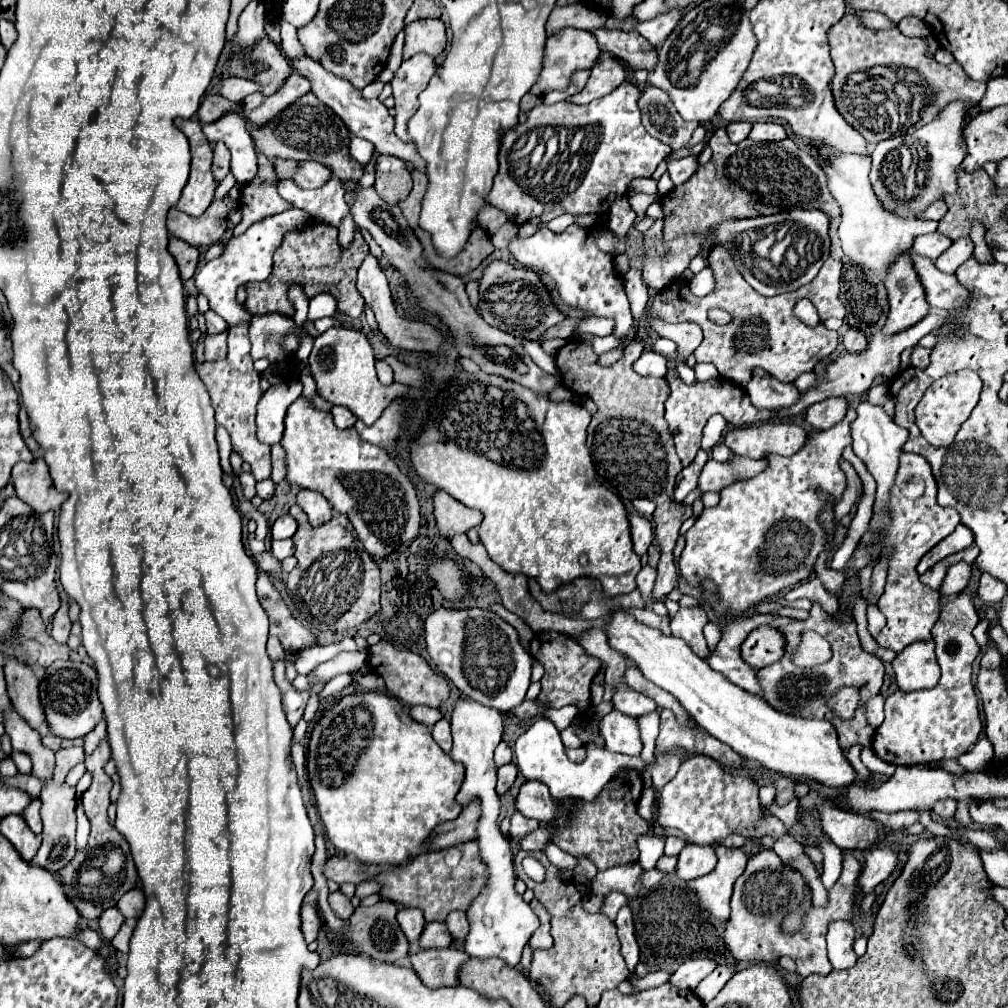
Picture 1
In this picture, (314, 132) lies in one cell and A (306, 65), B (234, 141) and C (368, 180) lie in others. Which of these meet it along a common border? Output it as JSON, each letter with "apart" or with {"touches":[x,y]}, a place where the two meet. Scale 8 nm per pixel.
{"A":{"touches":[332,110]},"B":{"touches":[253,138]},"C":{"touches":[363,174]}}

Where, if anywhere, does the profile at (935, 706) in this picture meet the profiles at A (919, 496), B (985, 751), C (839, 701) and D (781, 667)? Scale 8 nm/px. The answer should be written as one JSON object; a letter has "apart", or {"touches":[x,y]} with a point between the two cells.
{"A":{"touches":[934,624]},"B":{"touches":[968,750]},"C":"apart","D":{"touches":[872,738]}}

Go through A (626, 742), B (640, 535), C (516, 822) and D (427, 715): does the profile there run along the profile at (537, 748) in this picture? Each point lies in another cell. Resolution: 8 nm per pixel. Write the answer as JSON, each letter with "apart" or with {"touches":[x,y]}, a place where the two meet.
{"A":{"touches":[618,752]},"B":"apart","C":"apart","D":"apart"}

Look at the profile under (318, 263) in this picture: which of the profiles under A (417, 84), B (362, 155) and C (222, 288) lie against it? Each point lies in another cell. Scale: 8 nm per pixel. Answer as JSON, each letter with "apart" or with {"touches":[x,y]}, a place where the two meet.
{"A":"apart","B":"apart","C":{"touches":[279,247]}}

